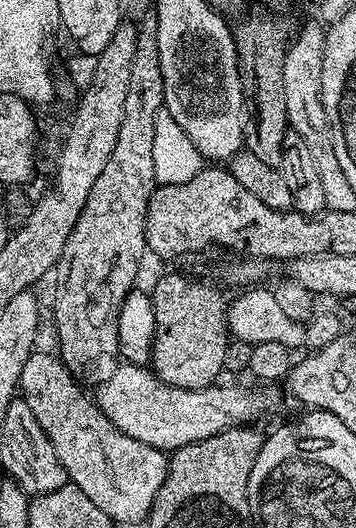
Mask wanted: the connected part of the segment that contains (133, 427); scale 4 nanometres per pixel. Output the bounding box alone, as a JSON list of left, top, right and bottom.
[94,365,276,451]

